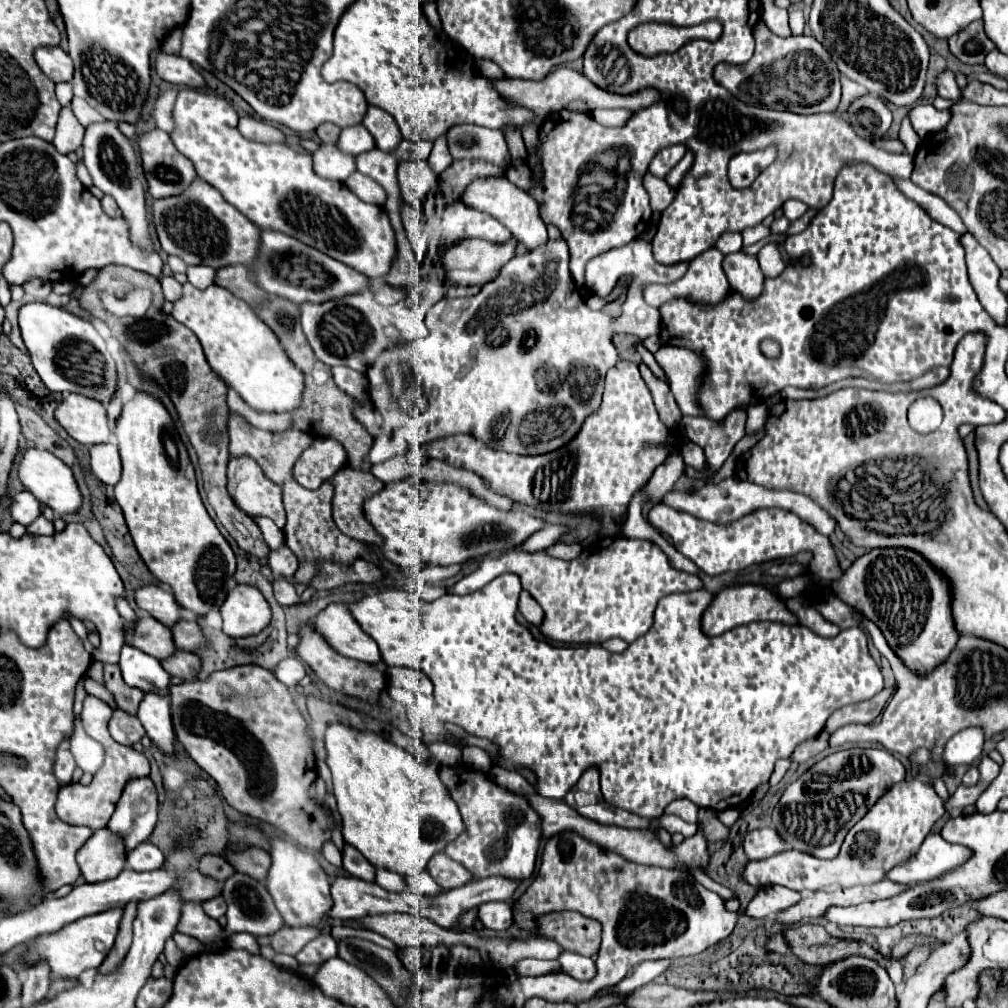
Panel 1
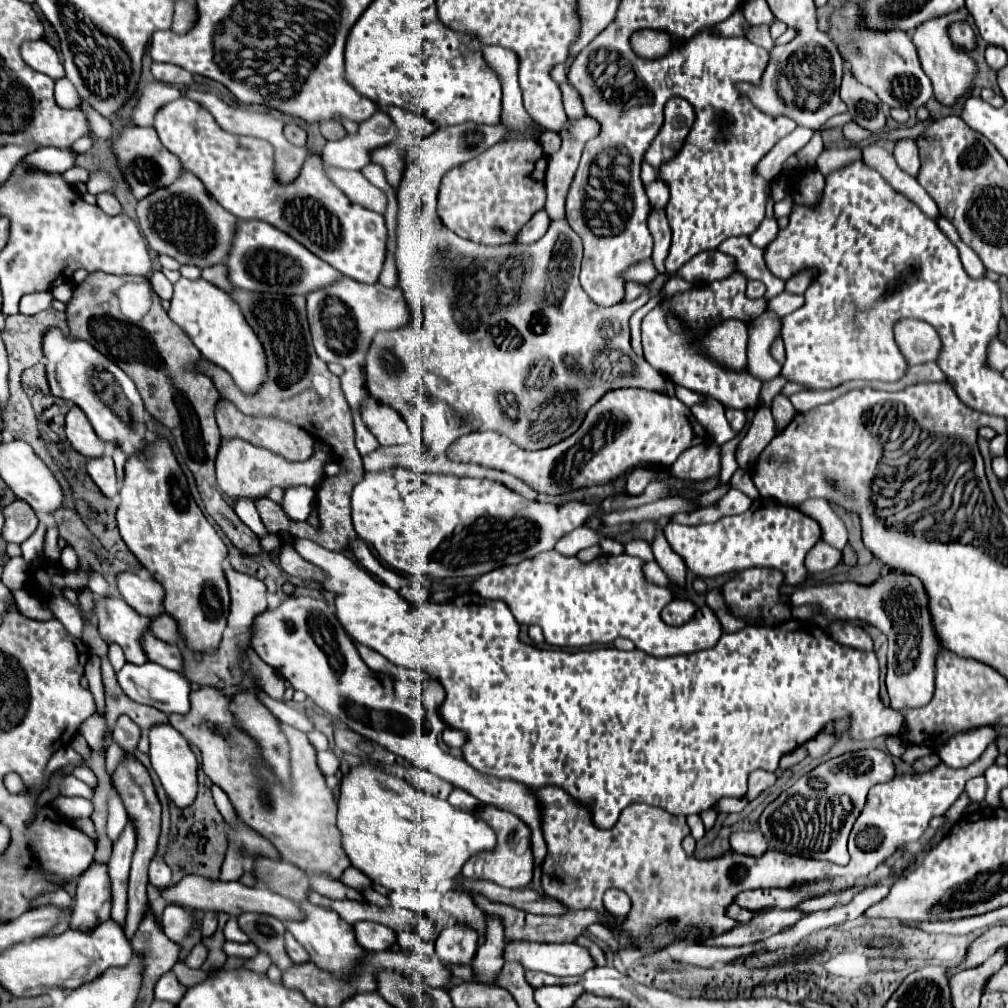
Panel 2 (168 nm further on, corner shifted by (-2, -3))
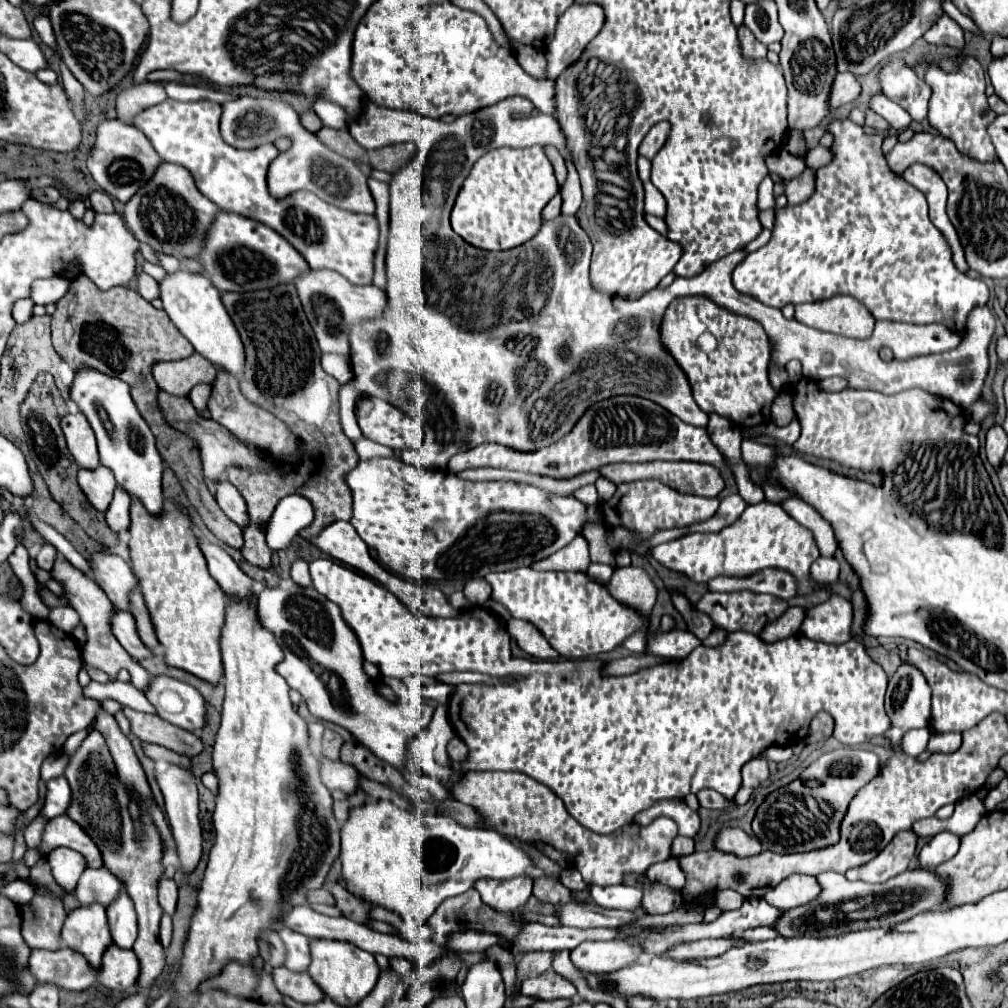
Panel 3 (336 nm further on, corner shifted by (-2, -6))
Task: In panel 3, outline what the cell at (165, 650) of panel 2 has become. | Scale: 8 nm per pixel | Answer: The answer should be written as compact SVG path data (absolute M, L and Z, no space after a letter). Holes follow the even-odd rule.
M118 611L114 617L112 617L112 631L116 635L116 639L120 641L120 645L136 659L136 661L142 661L142 659L148 659L152 657L154 653L148 651L148 647L142 643L138 631L136 631L136 621L132 617L132 613L128 611Z

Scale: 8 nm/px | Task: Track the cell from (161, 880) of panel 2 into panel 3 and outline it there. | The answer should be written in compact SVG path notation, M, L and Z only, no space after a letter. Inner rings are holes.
M162 877L160 883L158 883L158 901L162 905L162 909L166 913L174 913L176 909L176 901L178 901L178 887L174 883L174 879L168 879L168 877Z

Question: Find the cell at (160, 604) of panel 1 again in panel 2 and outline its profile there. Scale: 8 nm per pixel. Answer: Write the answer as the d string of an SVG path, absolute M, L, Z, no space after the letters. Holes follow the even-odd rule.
M122 572L122 574L118 574L116 586L118 586L118 592L124 598L124 602L132 610L136 610L140 616L150 618L150 616L164 612L164 608L162 608L164 588L156 580L152 580L152 578L142 580L134 572Z

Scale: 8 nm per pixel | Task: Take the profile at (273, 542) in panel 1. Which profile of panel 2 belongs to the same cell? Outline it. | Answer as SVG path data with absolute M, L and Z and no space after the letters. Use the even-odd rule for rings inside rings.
M234 500L234 512L236 512L236 516L256 534L256 536L266 536L268 532L266 532L266 528L264 528L264 524L262 524L262 520L260 520L260 516L258 516L258 512L256 512L256 506L254 506L254 502L252 500Z

